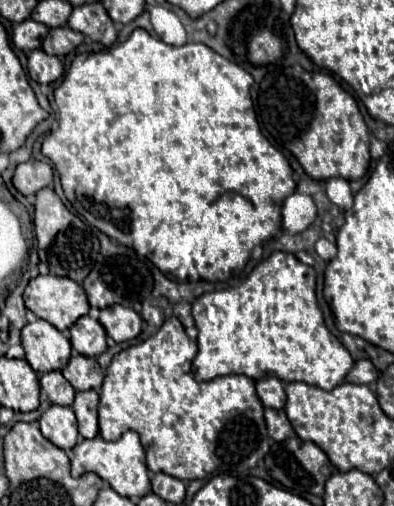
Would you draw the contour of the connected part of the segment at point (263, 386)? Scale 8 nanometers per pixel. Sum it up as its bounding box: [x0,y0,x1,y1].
[256,376,286,410]

